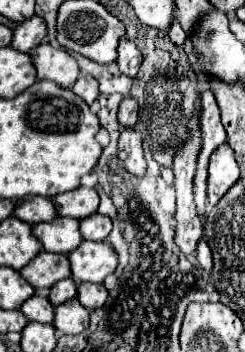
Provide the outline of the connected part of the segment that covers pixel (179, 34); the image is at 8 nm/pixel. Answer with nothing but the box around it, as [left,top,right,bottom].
[169,20,187,48]

